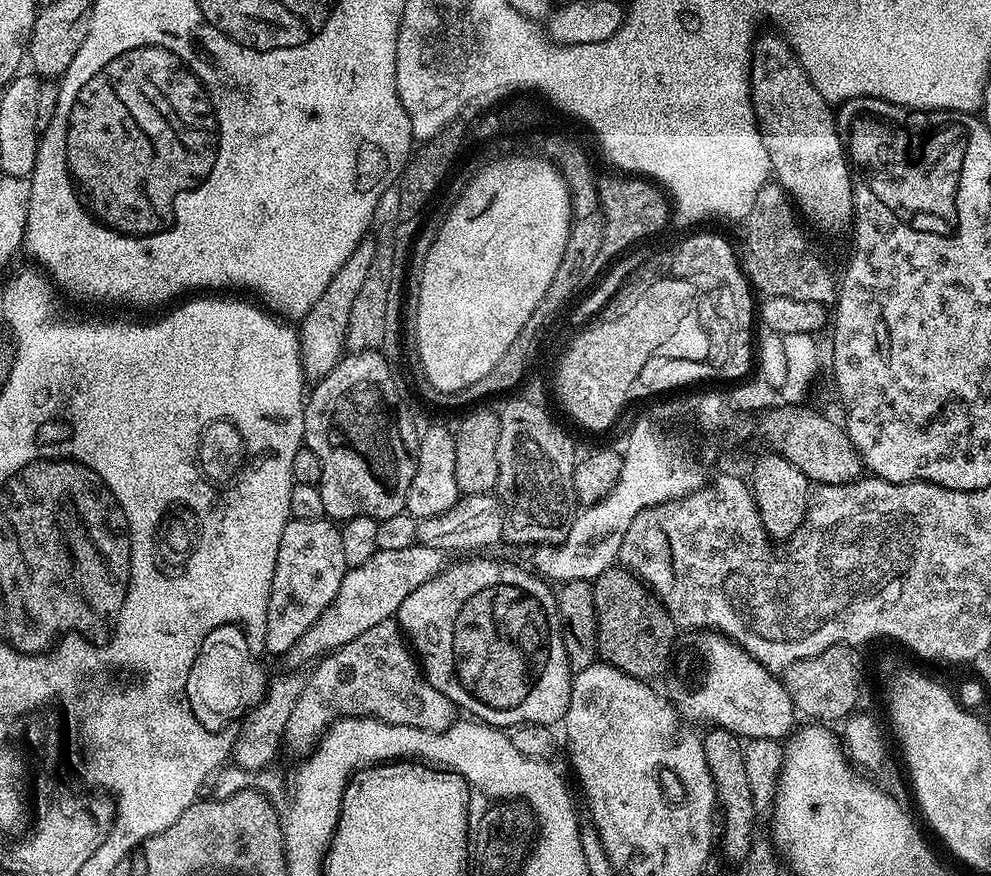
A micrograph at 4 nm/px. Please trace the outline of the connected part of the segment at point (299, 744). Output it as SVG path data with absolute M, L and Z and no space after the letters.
M395 619L378 622L378 626L370 626L363 634L358 634L346 646L322 656L315 663L312 673L307 673L302 694L298 694L298 702L294 702L294 711L290 713L290 722L286 722L283 747L292 752L311 753L320 743L321 736L335 720L346 716L372 716L387 724L410 726L418 730L441 732L458 719L458 709L446 694L442 694L424 675L417 657L410 651L406 637Z

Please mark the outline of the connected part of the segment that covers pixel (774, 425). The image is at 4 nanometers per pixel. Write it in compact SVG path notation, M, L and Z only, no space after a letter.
M792 406L786 412L775 412L770 425L775 451L785 456L809 482L822 484L848 484L861 479L865 471L854 442L850 442L847 431L820 412L810 412L804 406Z

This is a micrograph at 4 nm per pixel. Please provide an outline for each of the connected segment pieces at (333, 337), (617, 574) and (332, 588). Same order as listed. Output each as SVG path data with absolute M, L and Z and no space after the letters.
M365 238L360 245L342 262L342 268L334 278L330 278L330 286L322 290L322 298L310 306L310 310L299 321L300 361L304 367L304 375L309 381L315 382L332 369L341 358L345 349L344 334L350 322L350 309L354 306L354 298L358 298L358 290L366 286L366 274L370 272L370 262L376 253L376 240Z
M610 567L592 585L598 618L599 659L639 680L655 681L655 676L669 667L674 656L678 628L672 616L655 593L628 569Z
M327 518L304 521L289 519L286 530L282 530L282 542L278 542L278 562L274 566L274 578L268 585L270 602L266 610L266 642L264 652L267 655L283 657L322 618L322 614L334 602L342 578L348 572L346 554L342 554L342 534L340 528Z

